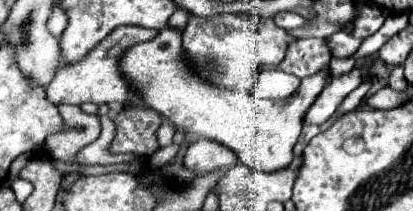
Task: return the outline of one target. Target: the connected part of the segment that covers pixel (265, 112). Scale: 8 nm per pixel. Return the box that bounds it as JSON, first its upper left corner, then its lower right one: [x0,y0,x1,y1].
[119,27,329,173]

